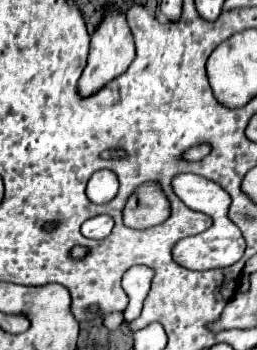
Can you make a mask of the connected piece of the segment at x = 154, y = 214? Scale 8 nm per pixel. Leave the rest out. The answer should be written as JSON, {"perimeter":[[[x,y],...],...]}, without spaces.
{"perimeter":[[[145,182],[127,200],[123,210],[123,222],[135,230],[153,228],[169,218],[169,200],[161,194],[157,182]]]}

